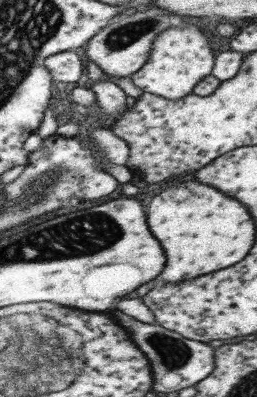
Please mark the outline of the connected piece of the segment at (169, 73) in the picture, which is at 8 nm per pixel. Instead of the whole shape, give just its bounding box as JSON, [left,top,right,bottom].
[130,23,218,101]

